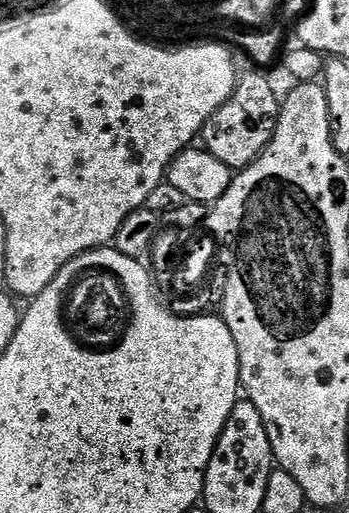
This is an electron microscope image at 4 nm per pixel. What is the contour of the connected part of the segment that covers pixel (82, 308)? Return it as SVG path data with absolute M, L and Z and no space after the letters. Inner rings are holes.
M98 272L94 278L84 278L81 287L87 291L80 295L68 294L59 306L63 335L67 335L79 351L87 351L87 355L112 355L123 347L123 343L127 343L127 335L131 335L131 327L135 323L135 303L131 303L127 287L123 287L119 275L114 273Z

